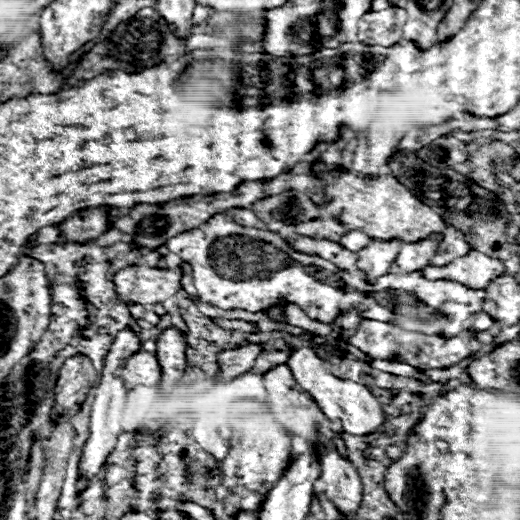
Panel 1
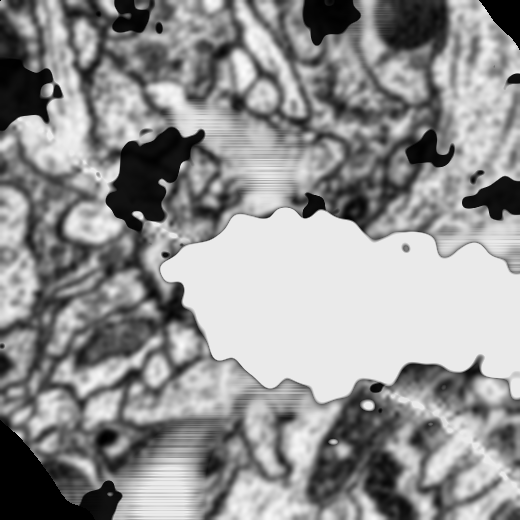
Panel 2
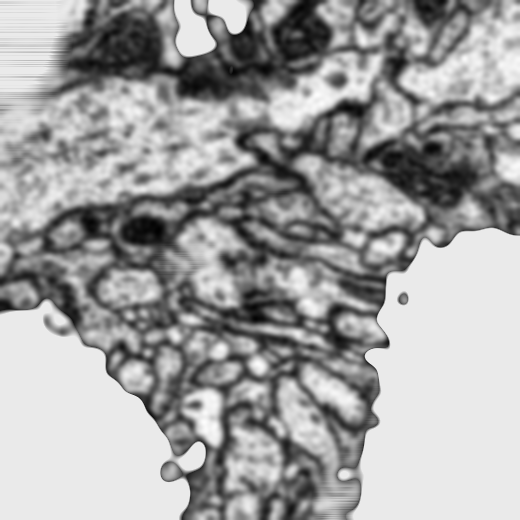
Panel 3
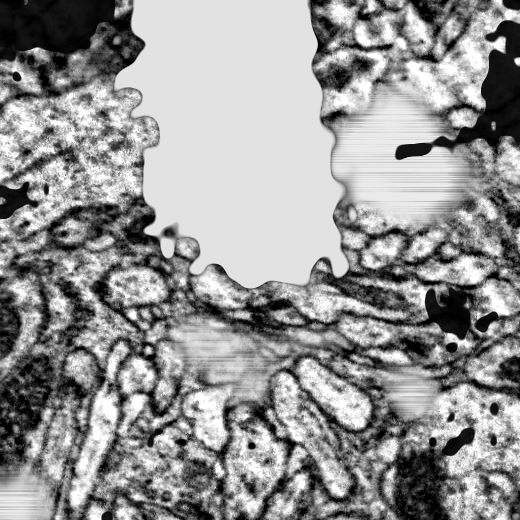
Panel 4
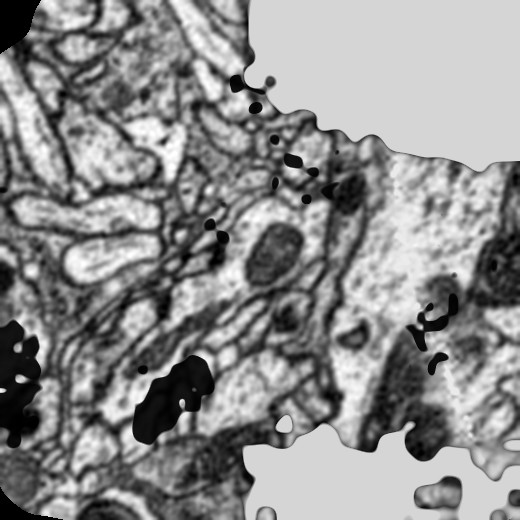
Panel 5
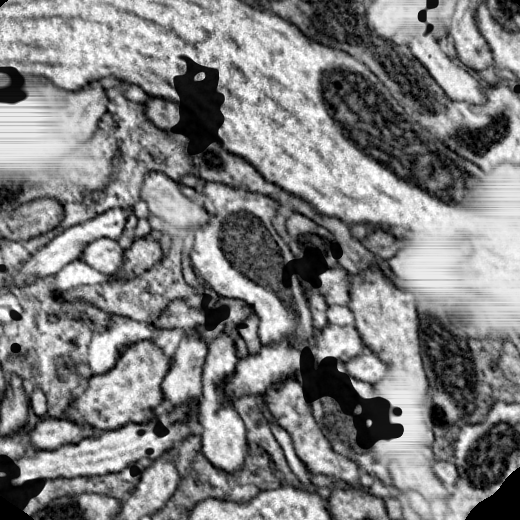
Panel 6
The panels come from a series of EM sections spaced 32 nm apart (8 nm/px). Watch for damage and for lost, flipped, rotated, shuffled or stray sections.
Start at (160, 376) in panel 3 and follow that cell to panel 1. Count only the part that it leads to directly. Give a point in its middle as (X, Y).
(171, 347)

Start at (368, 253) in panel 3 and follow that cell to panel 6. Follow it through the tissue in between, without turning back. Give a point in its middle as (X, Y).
(257, 375)

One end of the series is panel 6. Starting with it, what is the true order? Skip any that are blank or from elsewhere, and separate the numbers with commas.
6, 2, 1, 5, 4, 3

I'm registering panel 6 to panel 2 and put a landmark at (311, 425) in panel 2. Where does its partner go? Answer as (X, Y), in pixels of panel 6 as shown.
(419, 211)

